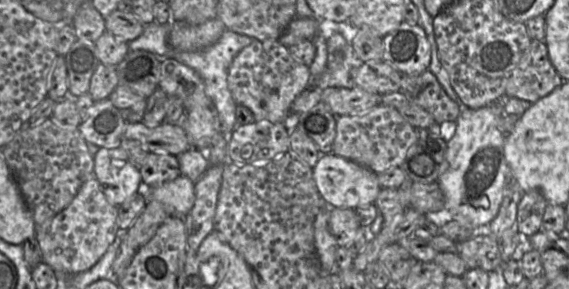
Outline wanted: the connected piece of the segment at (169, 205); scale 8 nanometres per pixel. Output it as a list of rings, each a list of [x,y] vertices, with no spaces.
[[[180,175],[158,187],[145,189],[148,198],[163,204],[169,215],[186,216],[195,202],[195,183]]]

